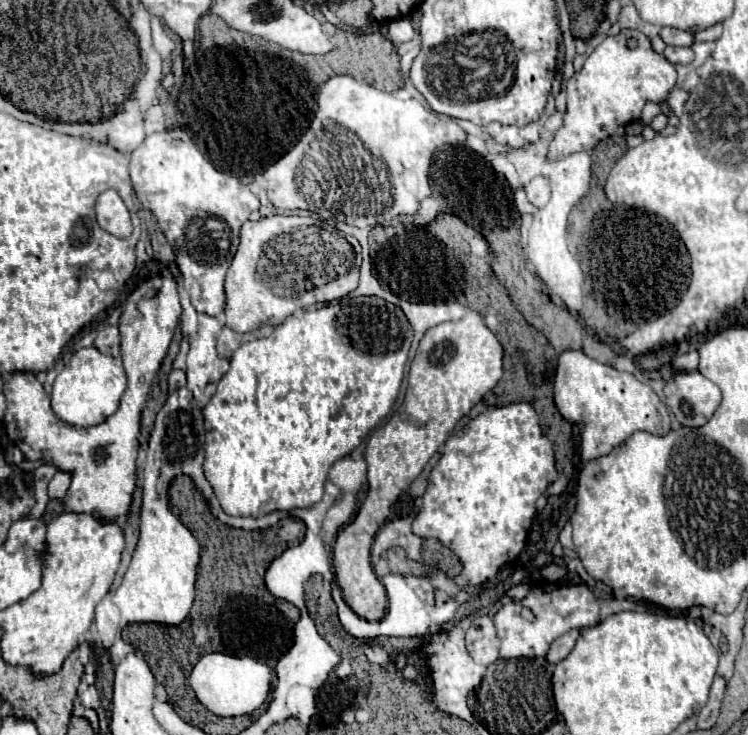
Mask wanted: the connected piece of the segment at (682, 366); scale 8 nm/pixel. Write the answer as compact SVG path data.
M689 350L687 354L681 354L681 356L673 356L671 360L671 366L675 370L683 370L683 372L691 372L699 366L699 354L697 350Z

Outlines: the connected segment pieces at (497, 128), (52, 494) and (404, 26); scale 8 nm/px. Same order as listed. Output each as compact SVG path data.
M493 122L493 124L487 126L487 132L491 134L491 138L493 138L497 144L511 146L511 148L525 146L525 140L519 136L519 128L517 128L517 126L507 126L507 124Z
M59 470L59 472L53 476L53 480L49 482L49 488L47 488L49 498L51 498L51 500L55 500L55 498L59 498L59 500L61 500L61 498L67 494L69 484L71 484L71 476Z
M395 18L389 22L389 38L393 44L401 44L401 42L407 42L413 38L413 28L411 28L411 22L409 18Z

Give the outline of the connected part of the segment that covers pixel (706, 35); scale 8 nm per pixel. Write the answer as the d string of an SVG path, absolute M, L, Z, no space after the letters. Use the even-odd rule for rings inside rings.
M713 24L711 28L705 28L705 30L699 30L695 32L695 40L697 42L703 42L703 40L717 40L723 32L723 26L721 24Z

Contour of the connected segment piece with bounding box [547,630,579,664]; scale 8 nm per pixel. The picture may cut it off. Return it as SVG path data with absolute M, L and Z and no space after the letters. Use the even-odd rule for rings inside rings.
M569 630L567 634L559 636L559 638L551 644L551 648L549 648L549 652L547 652L547 662L549 662L549 664L557 664L559 660L563 660L563 658L573 650L577 636L579 636L579 630Z

